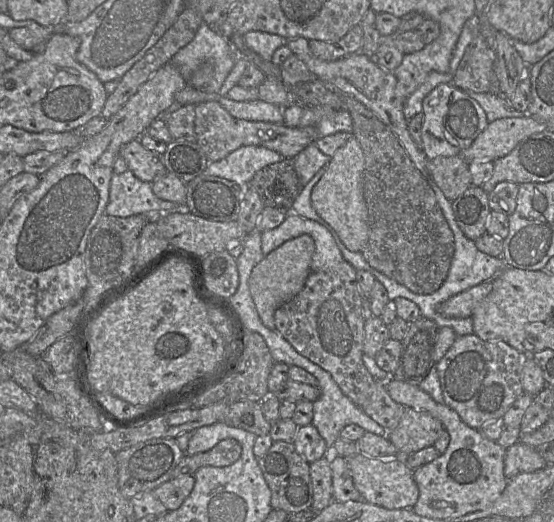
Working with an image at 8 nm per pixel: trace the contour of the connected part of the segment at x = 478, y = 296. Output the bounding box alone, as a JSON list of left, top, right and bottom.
[437,281,492,318]

